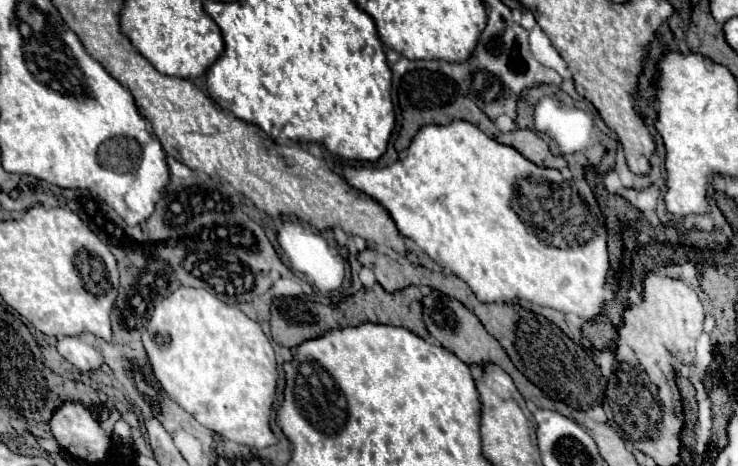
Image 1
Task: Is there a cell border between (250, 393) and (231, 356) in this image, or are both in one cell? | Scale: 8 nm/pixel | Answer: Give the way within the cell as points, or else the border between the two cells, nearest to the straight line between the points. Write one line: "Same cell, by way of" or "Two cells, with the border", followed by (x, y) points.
Same cell, by way of (246, 390)

